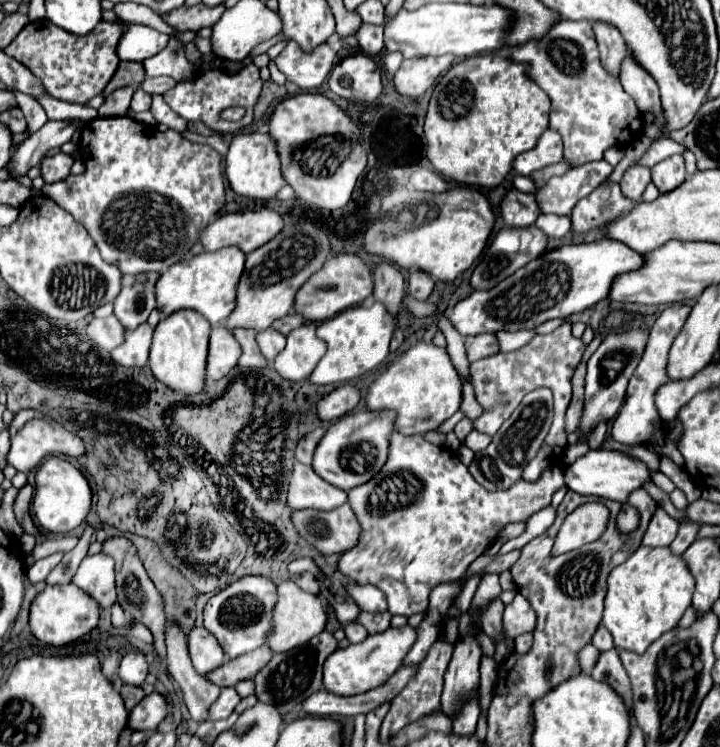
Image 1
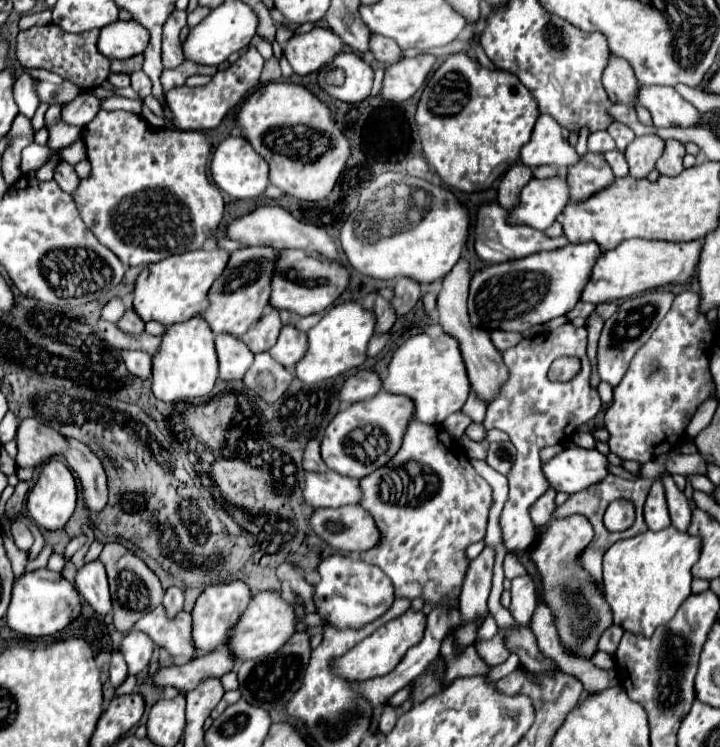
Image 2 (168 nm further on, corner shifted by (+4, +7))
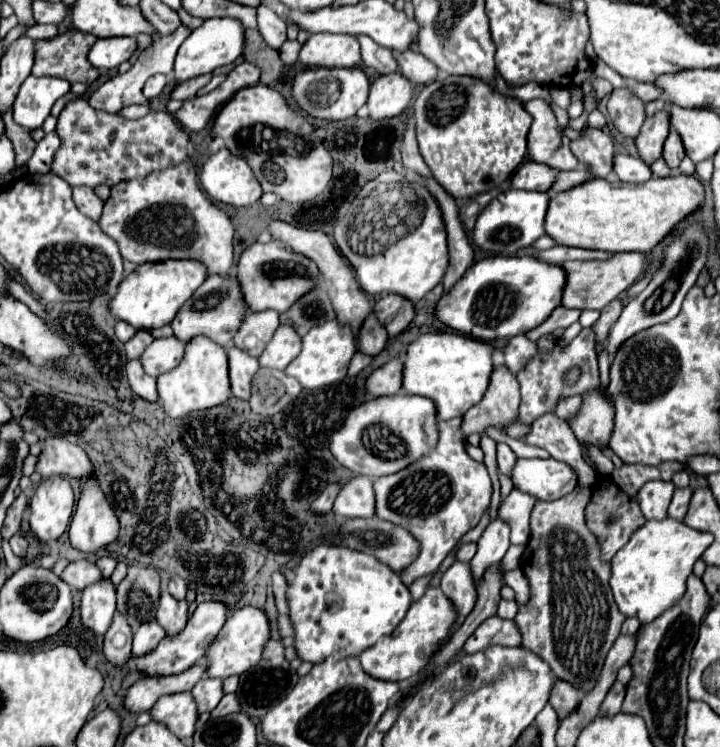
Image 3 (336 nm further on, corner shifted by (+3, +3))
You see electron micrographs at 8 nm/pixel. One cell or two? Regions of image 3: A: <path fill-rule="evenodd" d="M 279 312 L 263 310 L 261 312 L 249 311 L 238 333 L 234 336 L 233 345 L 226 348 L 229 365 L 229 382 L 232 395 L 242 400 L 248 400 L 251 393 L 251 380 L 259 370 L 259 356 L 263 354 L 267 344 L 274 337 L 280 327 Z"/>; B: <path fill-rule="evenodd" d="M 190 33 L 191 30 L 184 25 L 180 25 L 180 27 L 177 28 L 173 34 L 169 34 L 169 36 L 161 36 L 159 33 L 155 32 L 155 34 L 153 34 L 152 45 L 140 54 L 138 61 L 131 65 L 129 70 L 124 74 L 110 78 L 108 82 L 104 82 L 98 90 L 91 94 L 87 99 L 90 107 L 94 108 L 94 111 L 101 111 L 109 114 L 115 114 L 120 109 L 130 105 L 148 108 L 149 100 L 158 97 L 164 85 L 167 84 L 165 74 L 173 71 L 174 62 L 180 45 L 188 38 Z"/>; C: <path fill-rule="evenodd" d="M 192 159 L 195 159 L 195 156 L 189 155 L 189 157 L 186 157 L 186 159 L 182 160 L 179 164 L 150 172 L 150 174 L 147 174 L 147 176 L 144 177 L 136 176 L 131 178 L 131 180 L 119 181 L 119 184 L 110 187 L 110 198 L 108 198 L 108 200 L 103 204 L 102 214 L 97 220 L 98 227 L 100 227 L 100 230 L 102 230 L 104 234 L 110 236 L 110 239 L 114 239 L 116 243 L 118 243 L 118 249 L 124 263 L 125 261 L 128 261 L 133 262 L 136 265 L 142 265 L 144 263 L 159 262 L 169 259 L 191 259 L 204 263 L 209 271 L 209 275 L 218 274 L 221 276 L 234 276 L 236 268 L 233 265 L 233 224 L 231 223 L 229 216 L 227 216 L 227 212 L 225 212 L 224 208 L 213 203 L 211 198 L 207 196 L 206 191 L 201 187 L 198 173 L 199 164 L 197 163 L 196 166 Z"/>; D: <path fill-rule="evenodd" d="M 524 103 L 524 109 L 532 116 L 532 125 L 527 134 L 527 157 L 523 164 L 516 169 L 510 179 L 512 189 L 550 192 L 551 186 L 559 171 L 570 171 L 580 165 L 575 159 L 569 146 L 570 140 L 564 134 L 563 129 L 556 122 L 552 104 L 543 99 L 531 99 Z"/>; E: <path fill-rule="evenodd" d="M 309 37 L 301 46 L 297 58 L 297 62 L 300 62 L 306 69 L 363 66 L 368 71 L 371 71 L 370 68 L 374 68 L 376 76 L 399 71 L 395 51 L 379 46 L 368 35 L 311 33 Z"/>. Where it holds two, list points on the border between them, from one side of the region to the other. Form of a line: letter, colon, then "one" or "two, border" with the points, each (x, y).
A: two, border (233, 345), (246, 352), (258, 358)
B: two, border (164, 75), (160, 72), (154, 73), (141, 87), (141, 93), (149, 99)
C: one
D: two, border (526, 159), (529, 158), (543, 163), (558, 171)
E: two, border (355, 36), (359, 45), (361, 65)

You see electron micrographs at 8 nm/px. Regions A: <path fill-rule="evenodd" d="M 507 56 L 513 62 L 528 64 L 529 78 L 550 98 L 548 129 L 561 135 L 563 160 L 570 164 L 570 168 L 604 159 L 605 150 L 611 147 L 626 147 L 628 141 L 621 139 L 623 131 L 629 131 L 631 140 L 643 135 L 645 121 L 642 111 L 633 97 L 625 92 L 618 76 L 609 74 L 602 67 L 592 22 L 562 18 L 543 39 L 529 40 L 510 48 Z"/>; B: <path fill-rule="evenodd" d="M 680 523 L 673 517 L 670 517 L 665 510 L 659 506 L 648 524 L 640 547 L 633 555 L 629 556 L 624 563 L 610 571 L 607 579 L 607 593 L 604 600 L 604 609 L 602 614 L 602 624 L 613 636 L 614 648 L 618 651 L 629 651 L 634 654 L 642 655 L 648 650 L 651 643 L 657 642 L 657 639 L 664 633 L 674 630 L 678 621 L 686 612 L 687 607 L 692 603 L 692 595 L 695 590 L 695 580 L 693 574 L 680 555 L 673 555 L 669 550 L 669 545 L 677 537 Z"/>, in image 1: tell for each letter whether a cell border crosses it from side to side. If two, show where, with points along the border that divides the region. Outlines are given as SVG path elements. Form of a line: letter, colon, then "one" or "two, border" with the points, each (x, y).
A: one
B: two, border (640, 546), (654, 547), (668, 547)

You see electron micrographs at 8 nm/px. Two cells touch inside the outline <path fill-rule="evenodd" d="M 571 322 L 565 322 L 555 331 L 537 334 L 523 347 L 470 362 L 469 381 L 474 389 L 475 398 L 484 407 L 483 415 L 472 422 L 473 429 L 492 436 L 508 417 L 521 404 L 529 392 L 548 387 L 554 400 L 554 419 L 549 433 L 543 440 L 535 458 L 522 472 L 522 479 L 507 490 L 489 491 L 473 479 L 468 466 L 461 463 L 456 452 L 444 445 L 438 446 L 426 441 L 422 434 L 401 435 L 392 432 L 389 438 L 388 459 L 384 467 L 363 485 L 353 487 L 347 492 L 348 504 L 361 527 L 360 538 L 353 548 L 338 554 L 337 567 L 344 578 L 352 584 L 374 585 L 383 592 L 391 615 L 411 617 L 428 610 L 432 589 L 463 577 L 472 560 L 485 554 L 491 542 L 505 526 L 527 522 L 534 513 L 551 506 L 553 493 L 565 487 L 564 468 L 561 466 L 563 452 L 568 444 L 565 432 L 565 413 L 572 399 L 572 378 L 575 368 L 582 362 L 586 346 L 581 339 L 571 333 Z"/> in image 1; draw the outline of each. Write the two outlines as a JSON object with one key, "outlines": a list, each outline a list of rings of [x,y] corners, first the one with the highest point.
{"outlines":[[[[565,322],[547,335],[537,334],[529,343],[515,351],[497,352],[489,357],[470,362],[469,365],[469,381],[474,389],[475,398],[485,409],[483,415],[472,422],[473,429],[487,436],[497,433],[529,392],[540,387],[548,387],[552,391],[553,423],[535,458],[522,472],[522,478],[528,482],[536,482],[544,469],[561,465],[563,452],[568,444],[565,413],[572,399],[572,378],[575,368],[579,366],[579,362],[582,362],[581,357],[586,349],[583,341],[572,335],[571,325],[571,322]]],[[[393,431],[392,434],[390,434],[388,459],[385,461],[384,467],[377,472],[368,483],[358,487],[353,487],[353,489],[350,489],[350,491],[347,492],[348,504],[353,513],[355,513],[357,520],[359,520],[361,533],[358,543],[356,543],[353,548],[338,554],[338,571],[342,573],[349,583],[374,585],[374,587],[380,589],[386,597],[386,602],[388,602],[388,612],[391,615],[405,615],[407,618],[416,613],[427,612],[429,596],[435,586],[448,581],[455,581],[463,577],[472,560],[476,560],[479,558],[479,555],[485,554],[485,550],[488,549],[494,539],[498,538],[498,533],[500,533],[505,526],[513,523],[527,522],[527,519],[530,519],[534,513],[551,506],[553,493],[565,486],[564,468],[563,466],[558,465],[544,469],[540,478],[538,478],[536,482],[528,482],[526,479],[522,478],[507,490],[489,491],[473,479],[468,471],[468,466],[461,463],[456,456],[456,452],[449,450],[444,445],[439,447],[438,445],[426,441],[422,434],[405,436]]]]}

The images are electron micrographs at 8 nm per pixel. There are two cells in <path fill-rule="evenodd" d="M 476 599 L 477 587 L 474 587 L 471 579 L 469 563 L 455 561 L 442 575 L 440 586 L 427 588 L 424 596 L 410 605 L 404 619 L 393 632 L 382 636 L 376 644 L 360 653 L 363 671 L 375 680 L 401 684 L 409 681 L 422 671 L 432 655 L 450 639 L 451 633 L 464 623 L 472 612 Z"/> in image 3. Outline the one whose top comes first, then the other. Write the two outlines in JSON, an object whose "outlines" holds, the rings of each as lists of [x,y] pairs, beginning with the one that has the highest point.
{"outlines":[[[[455,561],[442,575],[440,589],[447,596],[455,610],[455,622],[451,631],[457,630],[472,612],[477,599],[477,587],[471,579],[469,563]]],[[[440,587],[427,588],[424,596],[410,605],[404,619],[393,632],[382,636],[376,644],[370,645],[360,653],[363,671],[375,680],[404,684],[418,675],[430,662],[432,655],[450,639],[454,622],[455,610],[450,599]]]]}

